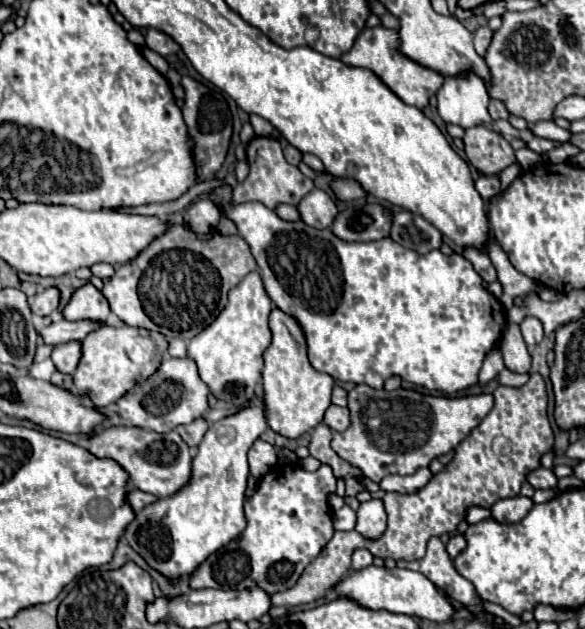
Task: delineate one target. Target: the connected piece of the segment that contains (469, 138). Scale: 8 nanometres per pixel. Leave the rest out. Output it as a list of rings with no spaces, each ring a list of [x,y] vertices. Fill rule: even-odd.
[[[487,126],[467,128],[463,136],[463,144],[469,164],[479,174],[499,176],[505,168],[517,164],[515,150],[509,146],[509,142]]]

